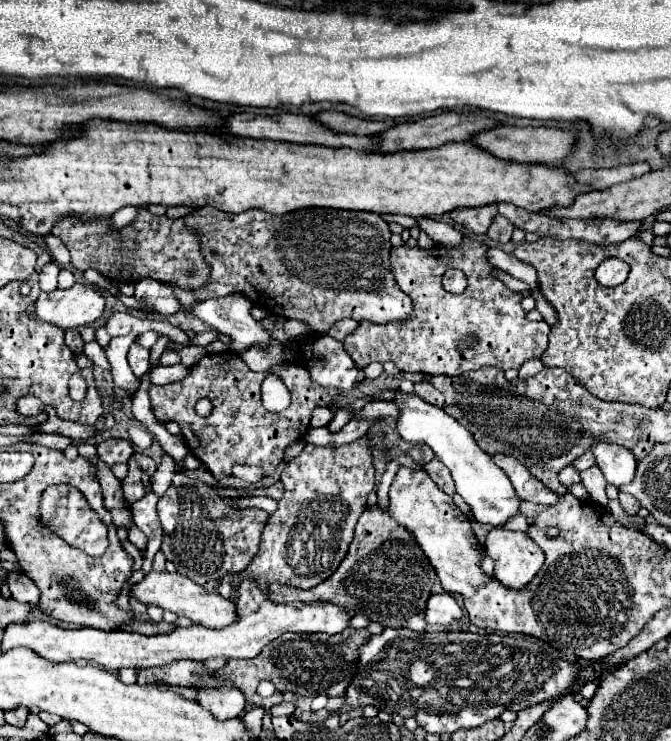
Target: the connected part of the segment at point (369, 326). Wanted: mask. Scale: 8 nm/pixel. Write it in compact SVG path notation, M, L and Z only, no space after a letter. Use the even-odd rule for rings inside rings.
M464 237L464 243L460 247L448 249L448 247L432 247L428 251L420 251L418 247L394 247L392 249L392 271L396 277L398 287L408 293L414 301L414 315L412 319L404 323L386 323L386 325L376 325L376 323L364 323L360 321L360 327L344 339L344 349L352 357L352 361L364 369L368 363L378 361L386 363L392 361L402 373L424 373L424 375L462 375L466 371L476 371L480 367L498 367L502 371L508 369L520 369L528 359L538 359L546 347L548 347L548 335L550 335L550 325L546 321L528 321L524 309L520 307L522 295L510 291L502 281L494 279L490 275L492 265L486 263L486 245ZM456 267L468 277L468 287L462 295L448 293L442 287L442 275L450 269Z

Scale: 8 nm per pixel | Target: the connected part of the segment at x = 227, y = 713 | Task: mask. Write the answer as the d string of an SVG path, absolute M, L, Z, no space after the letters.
M204 685L198 691L198 703L206 711L216 715L216 719L226 721L226 719L236 719L236 717L242 715L246 699L234 687L228 687L228 685L222 685L222 687Z

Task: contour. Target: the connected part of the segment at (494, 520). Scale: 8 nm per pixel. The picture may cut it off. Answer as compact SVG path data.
M400 389L394 391L394 399L390 399L400 415L398 415L398 429L400 435L410 443L428 445L434 455L450 469L452 479L456 483L456 493L470 505L472 515L490 527L504 527L506 521L520 513L522 499L514 491L512 483L508 481L506 473L492 463L492 457L484 453L466 427L462 427L454 417L450 417L442 407L426 403L418 395L408 395Z

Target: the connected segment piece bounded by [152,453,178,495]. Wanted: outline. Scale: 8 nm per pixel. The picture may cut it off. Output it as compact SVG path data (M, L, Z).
M164 453L162 455L162 461L160 461L160 465L158 465L158 469L156 469L154 477L152 477L152 489L154 489L154 493L156 495L162 495L170 487L172 477L176 473L178 473L176 471L176 461L168 453Z

